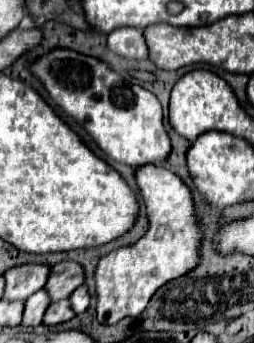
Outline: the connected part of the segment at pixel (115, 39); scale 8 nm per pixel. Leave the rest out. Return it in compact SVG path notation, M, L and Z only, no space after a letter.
M120 27L108 35L108 47L124 57L148 57L148 47L144 41L144 29Z

